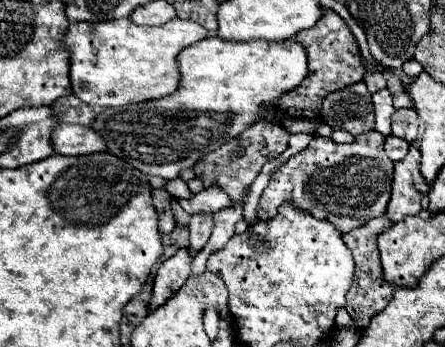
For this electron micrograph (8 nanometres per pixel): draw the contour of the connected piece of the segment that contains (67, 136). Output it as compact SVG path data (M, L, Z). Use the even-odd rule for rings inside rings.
M57 125L51 133L53 151L59 155L89 155L107 151L105 141L91 131L91 127L81 125Z

